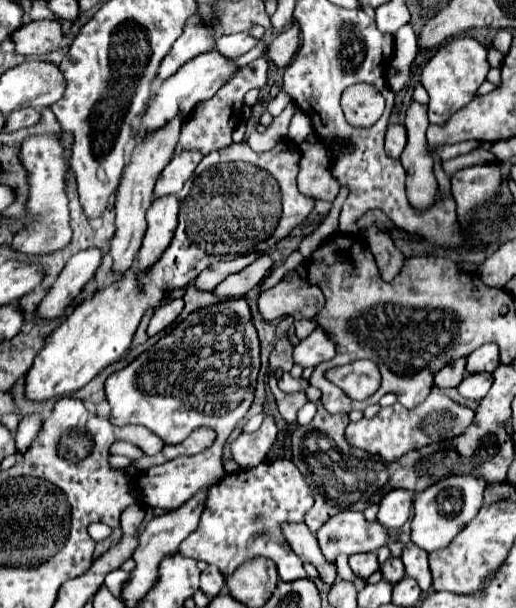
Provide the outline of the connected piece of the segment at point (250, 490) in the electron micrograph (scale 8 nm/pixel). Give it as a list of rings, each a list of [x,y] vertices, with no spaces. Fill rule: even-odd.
[[[278,458],[272,462],[264,460],[252,470],[240,468],[234,472],[234,476],[224,476],[220,482],[210,486],[200,524],[188,538],[182,540],[180,554],[218,566],[226,578],[242,562],[252,560],[254,556],[272,558],[278,566],[278,576],[284,582],[306,578],[302,560],[288,548],[280,532],[280,522],[302,520],[312,508],[312,502],[314,498],[310,496],[308,484],[288,458]]]

